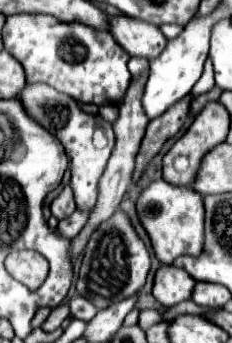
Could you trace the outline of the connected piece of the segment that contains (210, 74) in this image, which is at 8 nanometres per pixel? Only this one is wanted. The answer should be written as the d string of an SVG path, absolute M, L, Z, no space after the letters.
M210 58L206 60L206 64L204 64L204 74L200 76L200 80L194 84L192 88L192 92L190 94L194 94L194 98L203 93L208 92L214 86L214 70L212 61Z

